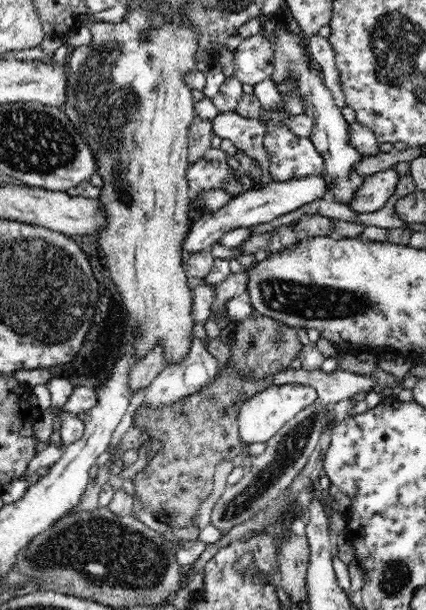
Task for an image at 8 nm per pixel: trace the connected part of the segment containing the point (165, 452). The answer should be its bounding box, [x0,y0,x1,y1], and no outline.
[131,312,303,528]

